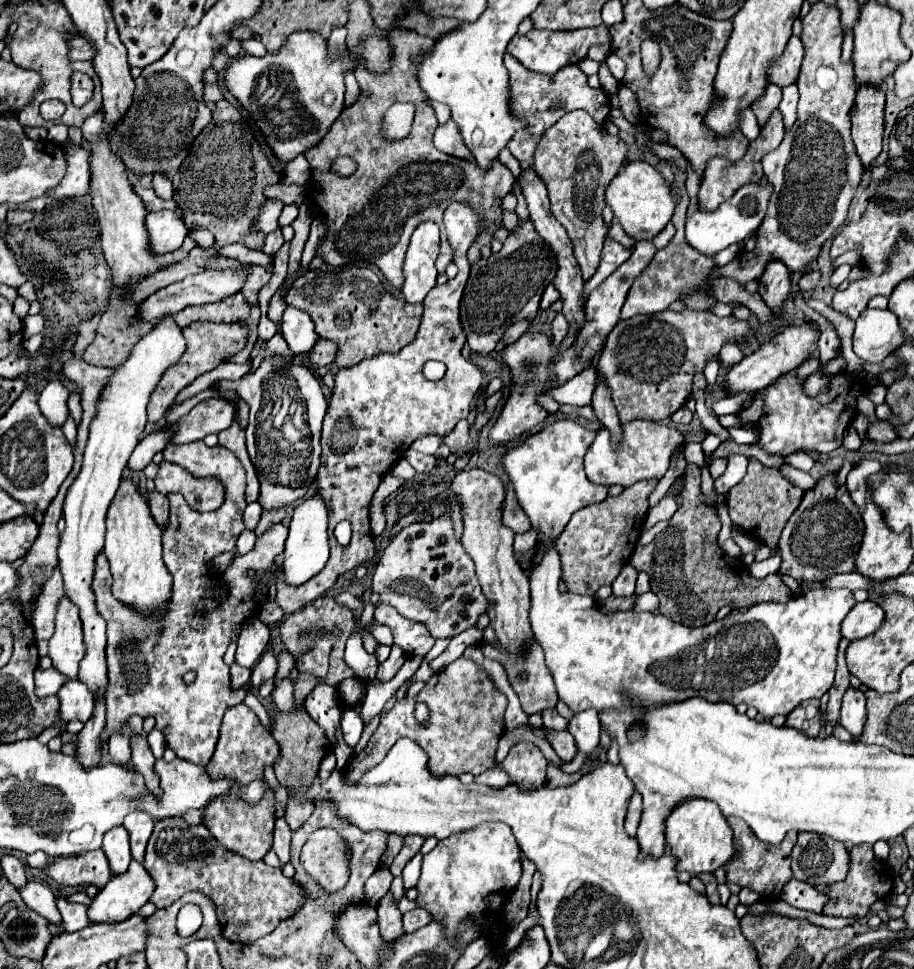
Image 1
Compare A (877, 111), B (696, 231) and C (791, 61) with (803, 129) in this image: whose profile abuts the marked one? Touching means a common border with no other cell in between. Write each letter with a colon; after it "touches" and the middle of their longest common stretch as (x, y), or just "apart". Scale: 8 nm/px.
A: touches (850, 131)
B: touches (768, 201)
C: touches (802, 59)

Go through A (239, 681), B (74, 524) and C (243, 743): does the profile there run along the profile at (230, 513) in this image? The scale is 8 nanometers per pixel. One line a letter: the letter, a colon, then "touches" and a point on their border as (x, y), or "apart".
A: touches (230, 682)
B: touches (106, 625)
C: touches (218, 731)

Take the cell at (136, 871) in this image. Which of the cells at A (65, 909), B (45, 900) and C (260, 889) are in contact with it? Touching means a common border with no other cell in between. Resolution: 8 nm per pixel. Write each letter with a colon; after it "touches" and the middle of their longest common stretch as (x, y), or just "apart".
A: touches (87, 915)
B: apart
C: touches (151, 877)

